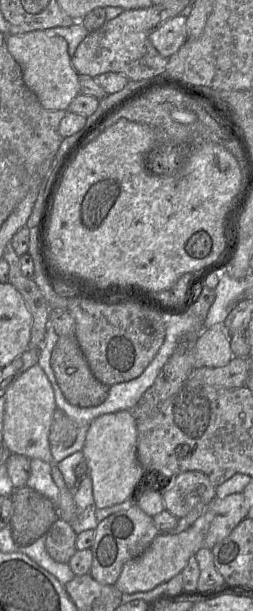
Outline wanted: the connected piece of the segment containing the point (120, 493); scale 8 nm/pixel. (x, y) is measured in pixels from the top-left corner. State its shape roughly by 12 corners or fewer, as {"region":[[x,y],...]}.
{"region":[[132,411],[95,418],[82,449],[97,508],[129,499],[145,470]]}

